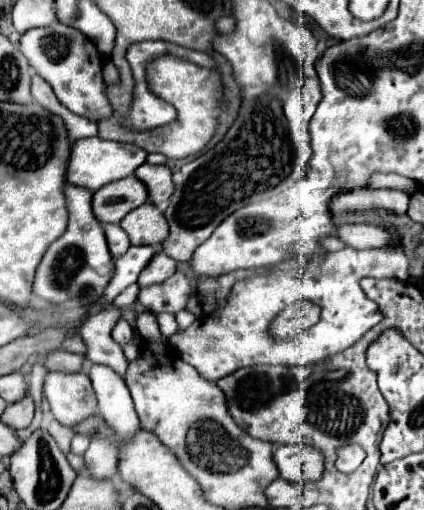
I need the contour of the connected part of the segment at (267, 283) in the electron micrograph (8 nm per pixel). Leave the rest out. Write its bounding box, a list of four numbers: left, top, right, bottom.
[168,245,408,381]

